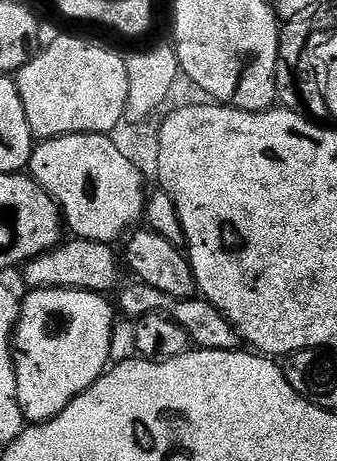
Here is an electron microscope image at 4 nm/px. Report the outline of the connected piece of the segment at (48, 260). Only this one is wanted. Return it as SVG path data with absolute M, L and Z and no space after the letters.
M70 238L54 249L50 249L41 256L37 256L26 264L21 273L28 288L34 289L81 289L93 293L110 294L120 286L119 267L120 256L115 253L116 248L95 240Z

